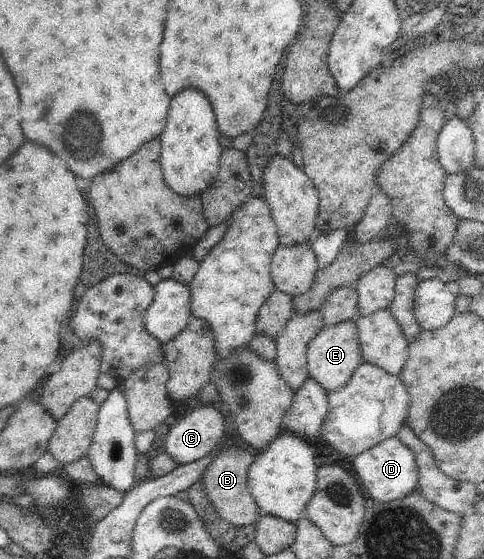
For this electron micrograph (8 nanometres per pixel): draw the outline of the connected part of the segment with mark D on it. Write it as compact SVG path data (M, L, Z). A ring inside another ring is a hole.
M395 436L384 440L371 450L361 453L353 458L353 468L357 474L357 482L361 484L366 496L377 502L389 502L404 499L415 490L418 490L418 478L420 477L413 450L403 444L403 441Z

